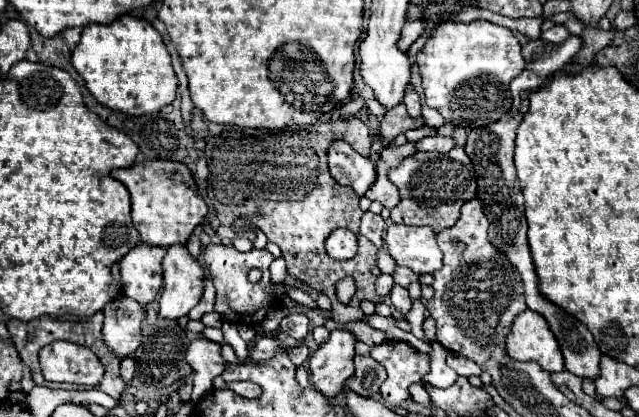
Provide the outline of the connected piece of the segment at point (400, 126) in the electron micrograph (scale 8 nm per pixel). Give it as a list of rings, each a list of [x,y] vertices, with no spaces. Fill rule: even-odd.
[[[400,103],[400,105],[392,107],[392,109],[382,117],[382,121],[380,121],[380,137],[382,137],[384,145],[386,145],[386,143],[392,143],[392,139],[394,139],[396,135],[404,133],[406,129],[416,129],[416,127],[420,127],[420,125],[424,125],[424,119],[414,121],[414,119],[408,115],[406,105]]]

